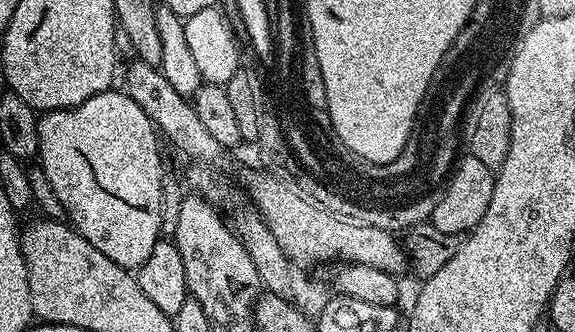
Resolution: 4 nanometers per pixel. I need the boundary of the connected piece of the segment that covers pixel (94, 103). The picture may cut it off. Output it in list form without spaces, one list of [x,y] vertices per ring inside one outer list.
[[[108,89],[97,93],[93,97],[89,97],[89,101],[85,101],[80,107],[66,107],[60,111],[48,111],[40,114],[37,163],[43,166],[43,175],[47,178],[47,183],[51,186],[56,201],[63,206],[64,213],[68,215],[66,218],[69,220],[70,226],[79,231],[81,237],[85,237],[85,241],[89,241],[89,245],[93,245],[93,249],[101,249],[101,253],[105,253],[105,257],[109,257],[109,261],[128,269],[137,269],[142,263],[149,261],[149,253],[153,253],[153,245],[157,245],[161,241],[161,205],[163,204],[163,180],[165,178],[163,157],[159,153],[161,136],[155,130],[155,125],[145,113],[145,109],[141,109],[141,105],[137,105],[137,101],[133,101],[133,97],[129,97],[126,90],[115,90]]]

